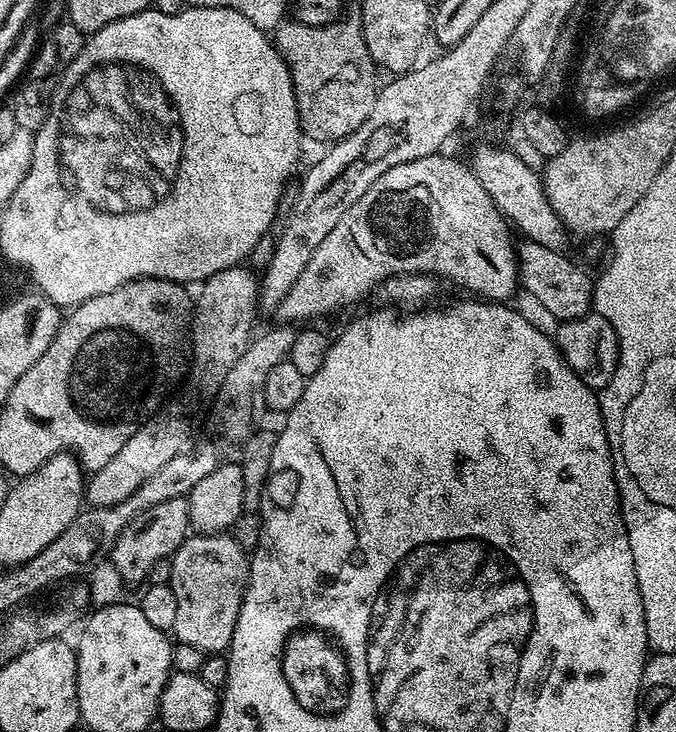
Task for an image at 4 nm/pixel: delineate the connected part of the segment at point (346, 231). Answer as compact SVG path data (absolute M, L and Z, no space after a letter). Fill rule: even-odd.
M437 154L418 158L414 162L402 162L402 166L394 166L390 170L386 170L386 174L382 174L382 178L378 178L378 182L374 182L374 186L370 186L370 190L366 190L366 194L362 194L362 198L358 198L358 202L354 202L354 206L350 206L350 210L346 210L346 214L342 214L342 219L334 225L334 230L330 230L330 234L326 234L326 238L322 238L318 250L314 250L314 254L310 254L310 262L306 262L306 270L302 270L298 282L294 282L294 286L290 286L290 292L286 294L286 298L282 298L282 302L278 302L274 313L275 319L278 318L280 320L277 321L292 326L297 323L295 320L308 322L311 321L308 320L311 316L324 316L327 312L336 312L339 308L346 307L347 304L358 303L367 292L375 293L385 280L390 279L391 276L401 276L403 272L427 272L437 278L445 276L446 279L453 280L456 284L465 284L472 291L469 293L489 302L511 301L510 298L515 292L518 292L520 283L518 248L515 243L512 245L513 229L503 213L496 208L495 203L472 172L471 167L465 161L463 164L462 161L455 160L452 156L444 155Z

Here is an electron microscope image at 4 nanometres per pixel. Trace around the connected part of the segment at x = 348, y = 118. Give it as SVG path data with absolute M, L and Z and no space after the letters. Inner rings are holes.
M341 18L330 26L282 22L274 29L274 43L292 75L296 105L300 111L300 119L305 125L320 124L321 134L328 142L335 142L354 134L354 130L358 130L358 126L362 126L362 122L370 118L370 110L374 110L378 91L378 69L366 50L364 34L355 19Z

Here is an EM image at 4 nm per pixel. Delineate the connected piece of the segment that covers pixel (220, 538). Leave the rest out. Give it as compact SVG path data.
M192 534L182 542L182 546L178 546L178 550L170 557L170 563L171 585L174 598L178 602L178 614L172 627L175 639L186 646L194 646L205 654L227 653L234 626L238 622L238 610L244 601L244 586L248 582L250 560L246 552L240 548L231 534Z

